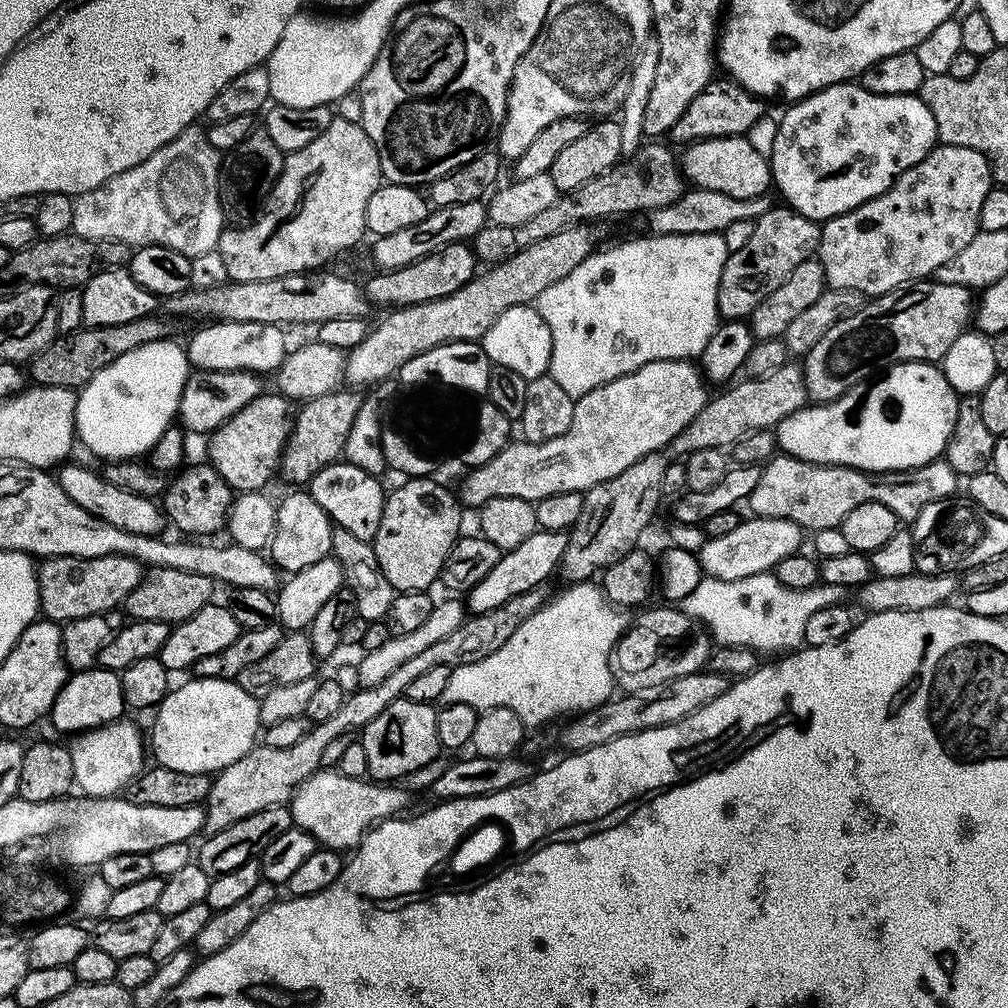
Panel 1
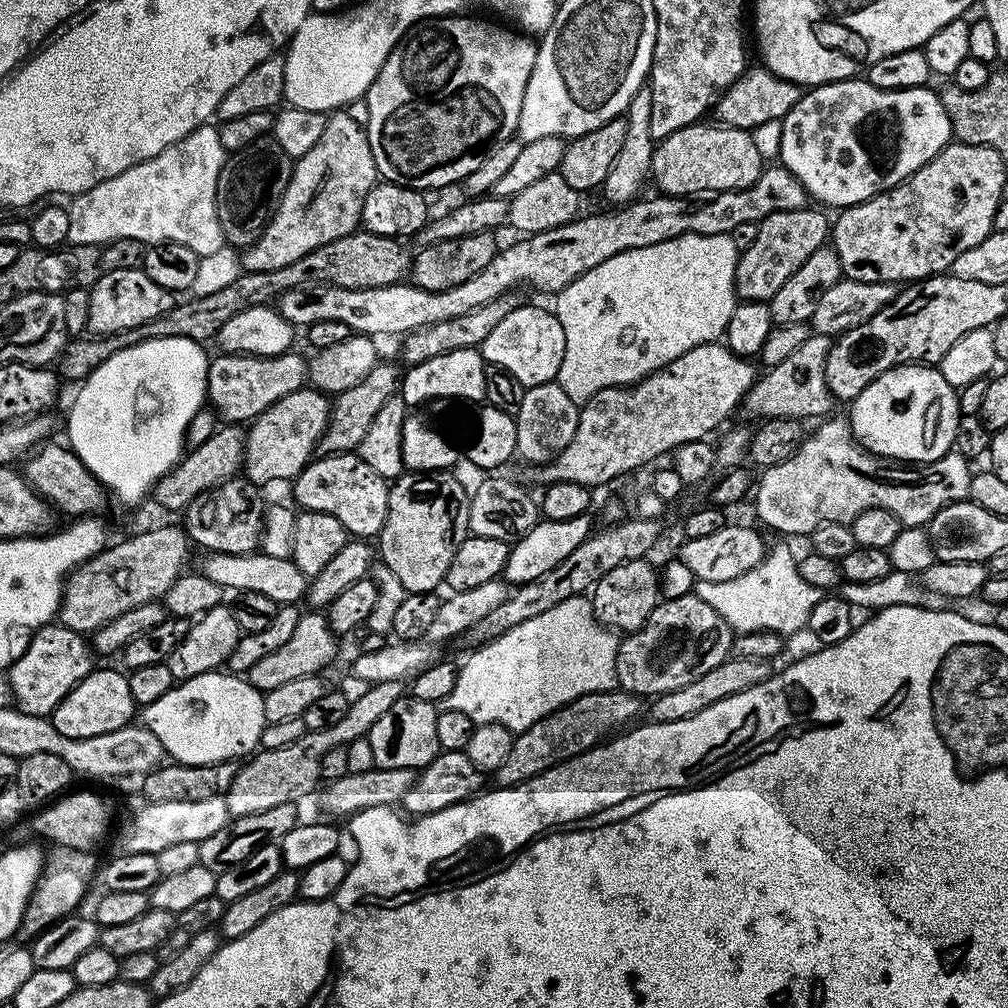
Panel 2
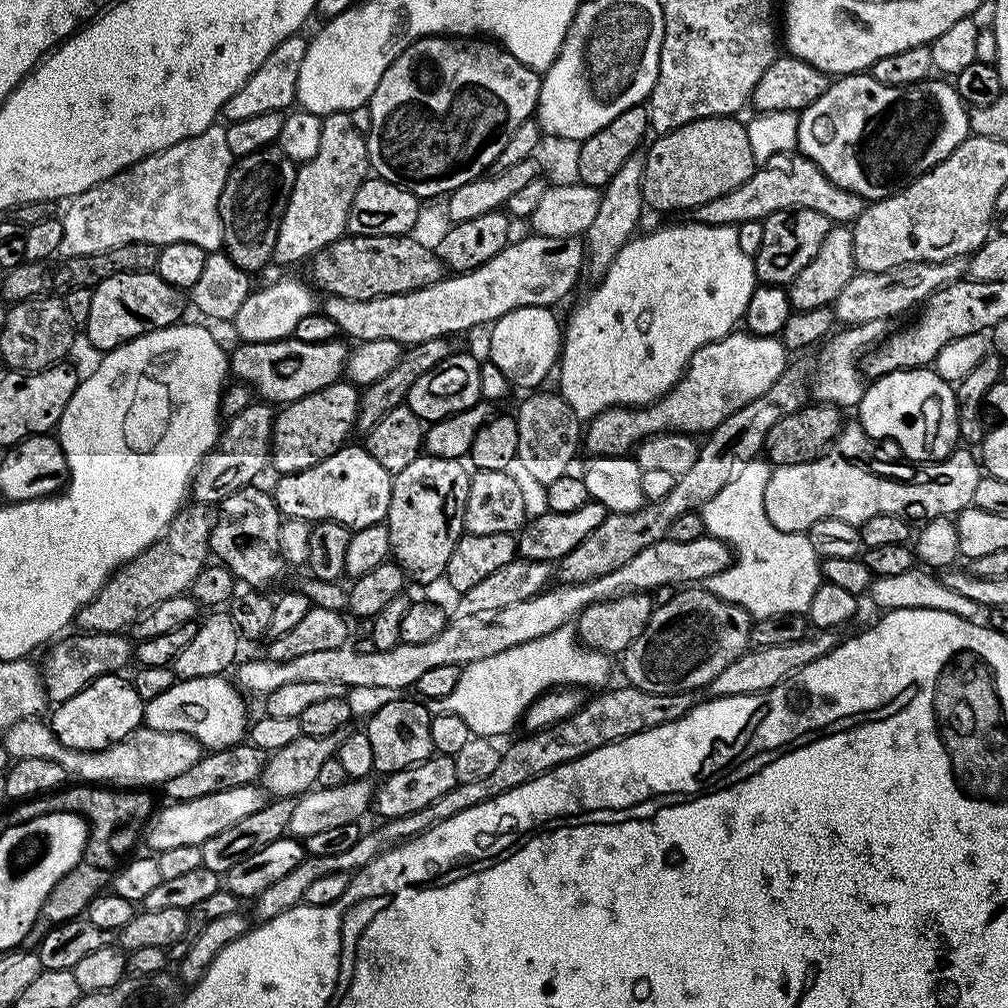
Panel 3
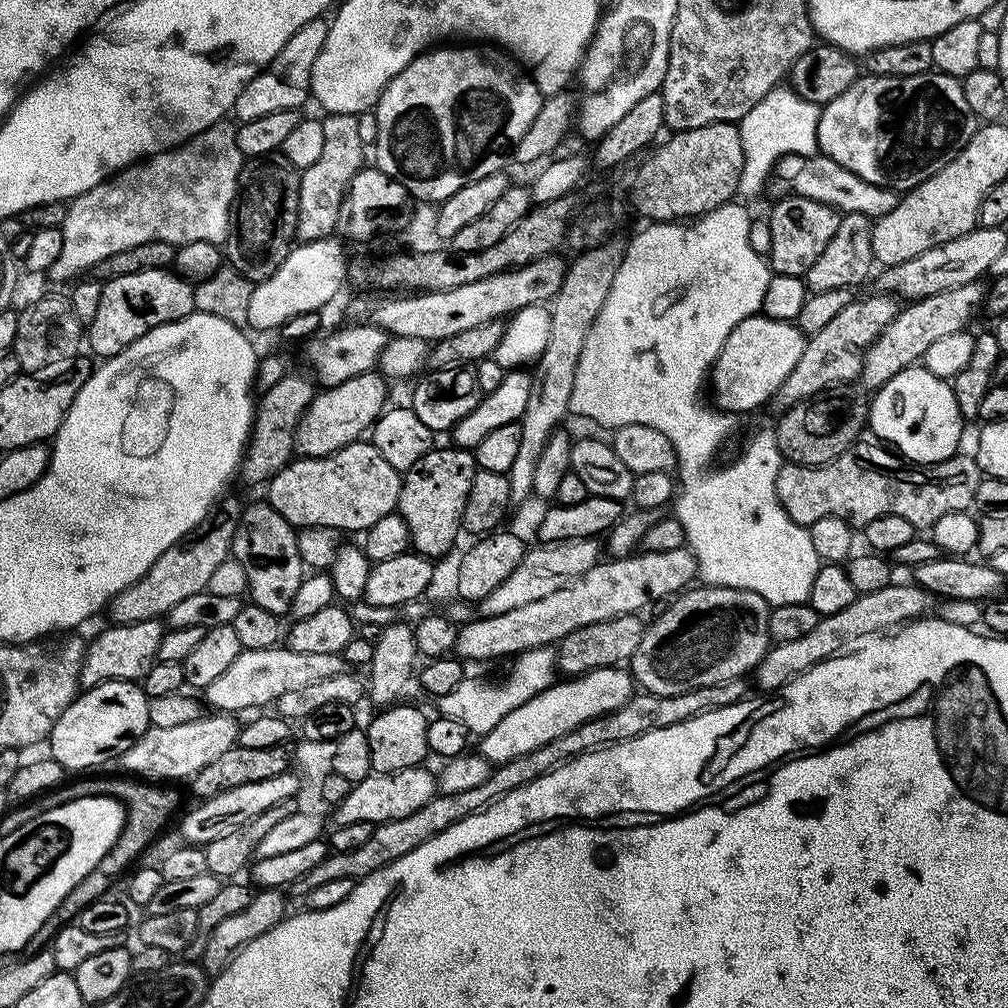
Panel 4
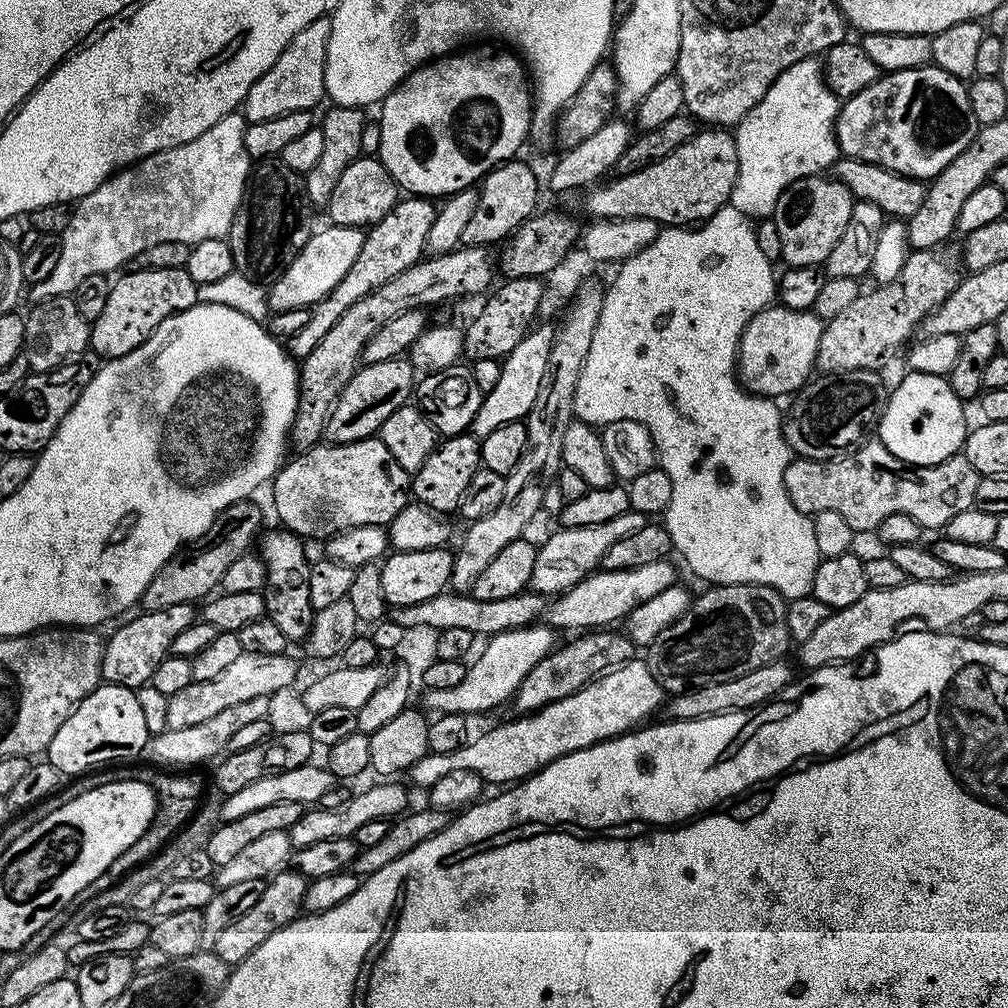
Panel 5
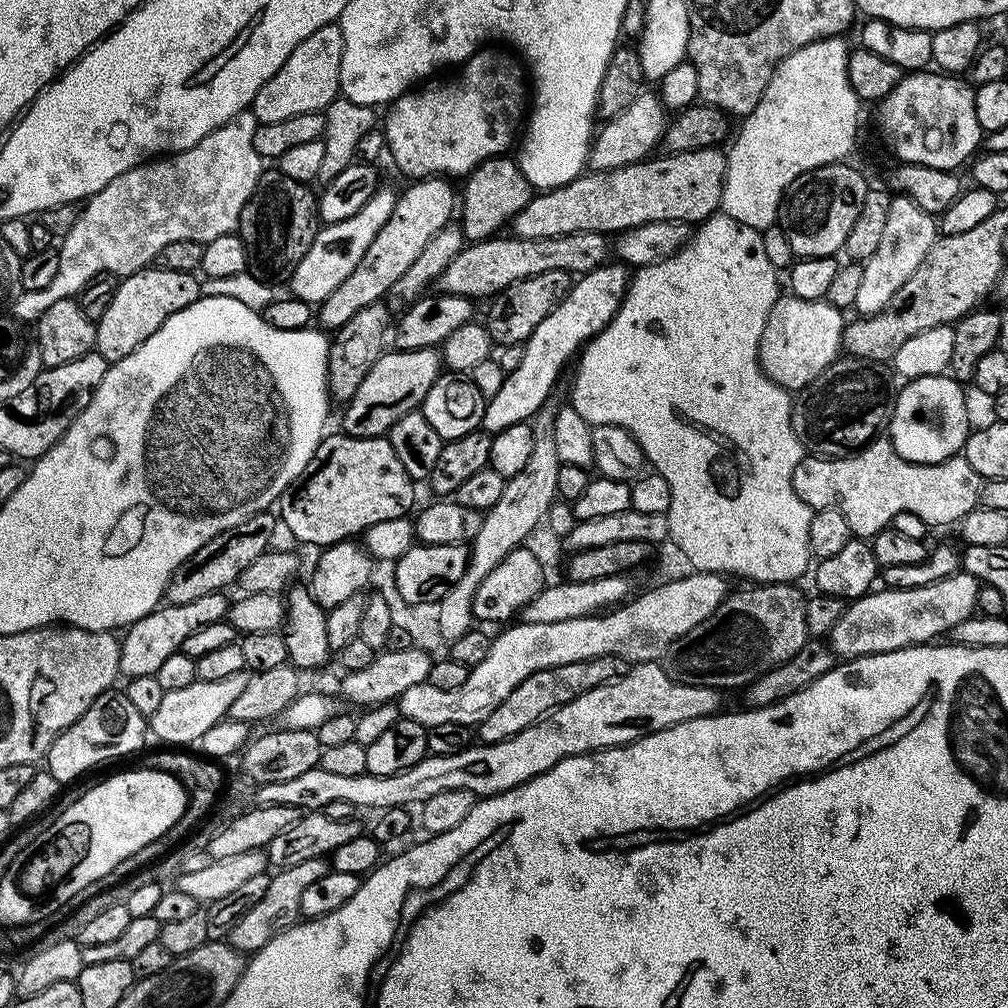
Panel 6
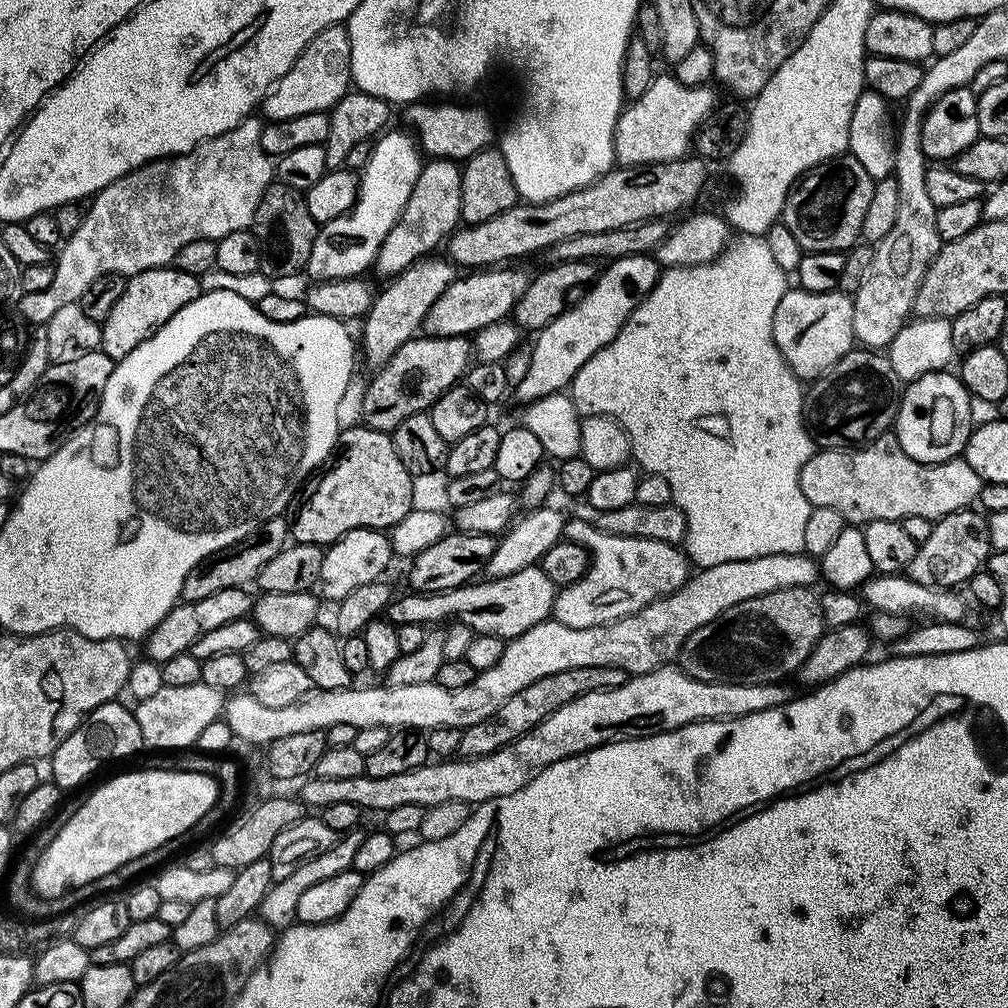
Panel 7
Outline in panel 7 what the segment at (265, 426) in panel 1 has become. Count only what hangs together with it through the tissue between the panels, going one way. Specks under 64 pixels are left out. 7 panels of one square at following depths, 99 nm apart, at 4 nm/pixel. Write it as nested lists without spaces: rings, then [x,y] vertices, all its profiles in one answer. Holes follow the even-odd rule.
[[[425,336],[406,341],[390,358],[390,362],[375,373],[376,376],[368,384],[364,397],[360,400],[360,416],[363,427],[373,428],[379,432],[391,433],[392,429],[410,414],[428,412],[446,390],[457,387],[458,382],[465,379],[466,373],[474,360],[474,344],[467,336]]]

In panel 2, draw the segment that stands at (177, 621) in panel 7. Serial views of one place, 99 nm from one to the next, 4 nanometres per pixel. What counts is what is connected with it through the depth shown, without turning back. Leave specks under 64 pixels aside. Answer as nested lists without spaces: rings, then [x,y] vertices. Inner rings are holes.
[[[59,622],[39,628],[26,650],[6,672],[14,707],[26,714],[51,717],[58,702],[62,702],[62,698],[70,694],[74,685],[82,682],[82,678],[86,678],[94,670],[92,660],[94,661],[93,649],[81,633],[70,630]]]

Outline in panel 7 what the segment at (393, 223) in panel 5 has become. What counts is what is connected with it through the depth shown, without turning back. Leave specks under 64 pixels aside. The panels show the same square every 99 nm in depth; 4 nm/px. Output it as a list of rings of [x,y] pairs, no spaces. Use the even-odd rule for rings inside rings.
[[[429,159],[421,167],[418,182],[410,190],[410,198],[398,218],[398,222],[386,234],[376,255],[374,272],[383,278],[397,276],[417,260],[425,259],[436,247],[443,245],[461,223],[462,174],[461,165],[454,160]]]

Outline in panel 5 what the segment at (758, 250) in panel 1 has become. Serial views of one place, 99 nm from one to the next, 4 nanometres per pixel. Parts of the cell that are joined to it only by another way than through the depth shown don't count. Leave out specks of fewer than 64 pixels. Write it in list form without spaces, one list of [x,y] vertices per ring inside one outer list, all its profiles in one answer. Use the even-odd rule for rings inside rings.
[[[817,174],[803,176],[785,189],[777,200],[770,219],[778,226],[778,239],[782,242],[780,260],[789,268],[815,268],[830,258],[838,238],[850,222],[854,197],[840,180]]]

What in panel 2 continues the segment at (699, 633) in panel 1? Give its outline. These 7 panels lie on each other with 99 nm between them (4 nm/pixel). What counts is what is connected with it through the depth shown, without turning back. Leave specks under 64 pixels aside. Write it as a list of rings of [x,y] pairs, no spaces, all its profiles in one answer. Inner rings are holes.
[[[695,594],[673,600],[661,599],[643,626],[636,632],[627,633],[617,643],[614,673],[617,685],[641,698],[655,698],[670,690],[679,690],[681,686],[690,686],[694,678],[702,678],[702,674],[714,670],[714,666],[729,659],[733,639],[731,626],[718,614],[718,610],[702,602],[702,598],[698,598]]]

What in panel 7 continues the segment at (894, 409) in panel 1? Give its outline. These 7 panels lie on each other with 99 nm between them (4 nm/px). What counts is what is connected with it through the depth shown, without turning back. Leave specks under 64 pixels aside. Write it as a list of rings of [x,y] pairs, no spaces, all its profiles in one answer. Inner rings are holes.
[[[951,371],[931,372],[922,378],[911,381],[903,389],[900,397],[900,410],[896,413],[894,434],[910,454],[923,464],[941,464],[943,460],[955,460],[964,451],[968,433],[974,427],[972,404],[968,392],[959,375]]]

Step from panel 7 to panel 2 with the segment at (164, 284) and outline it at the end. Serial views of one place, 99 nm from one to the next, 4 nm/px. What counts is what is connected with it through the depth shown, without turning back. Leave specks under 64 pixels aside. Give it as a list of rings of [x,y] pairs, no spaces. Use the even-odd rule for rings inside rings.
[[[143,267],[131,268],[130,270],[110,270],[90,290],[90,318],[88,319],[87,331],[94,336],[116,336],[122,330],[130,330],[134,326],[142,326],[150,322],[150,318],[158,318],[158,314],[166,314],[174,303],[174,293],[158,286],[158,282],[150,279]]]

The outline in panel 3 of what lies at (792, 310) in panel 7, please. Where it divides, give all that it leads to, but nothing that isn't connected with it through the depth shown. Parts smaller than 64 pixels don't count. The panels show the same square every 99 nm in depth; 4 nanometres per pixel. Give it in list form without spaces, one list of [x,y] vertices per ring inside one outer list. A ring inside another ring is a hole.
[[[733,330],[720,340],[702,346],[690,358],[679,382],[665,396],[652,404],[608,408],[587,421],[583,429],[582,448],[589,457],[625,456],[641,440],[663,432],[707,434],[713,432],[734,410],[746,402],[762,398],[790,363],[790,353],[774,336],[753,336],[747,330]]]

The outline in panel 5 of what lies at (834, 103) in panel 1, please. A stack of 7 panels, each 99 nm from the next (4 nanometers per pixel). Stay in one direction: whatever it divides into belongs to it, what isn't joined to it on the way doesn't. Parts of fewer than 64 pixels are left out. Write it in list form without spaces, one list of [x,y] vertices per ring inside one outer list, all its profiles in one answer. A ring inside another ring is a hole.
[[[929,66],[885,72],[873,84],[866,86],[866,90],[843,101],[836,114],[836,141],[844,156],[853,156],[856,160],[928,182],[946,170],[946,166],[950,166],[950,162],[970,146],[977,127],[965,81],[946,74],[946,70]]]

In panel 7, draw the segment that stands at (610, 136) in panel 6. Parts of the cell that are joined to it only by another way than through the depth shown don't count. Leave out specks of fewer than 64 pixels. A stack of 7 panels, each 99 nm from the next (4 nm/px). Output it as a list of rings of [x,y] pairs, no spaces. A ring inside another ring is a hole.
[[[657,75],[650,86],[646,86],[646,94],[631,101],[616,119],[616,129],[612,135],[615,163],[620,166],[639,166],[685,159],[693,147],[697,130],[712,115],[717,104],[712,86],[699,84],[688,88],[678,82],[675,75]]]

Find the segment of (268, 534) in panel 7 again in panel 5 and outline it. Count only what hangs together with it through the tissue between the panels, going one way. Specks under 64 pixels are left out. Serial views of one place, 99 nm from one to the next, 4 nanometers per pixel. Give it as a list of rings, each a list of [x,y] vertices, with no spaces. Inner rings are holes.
[[[247,499],[231,504],[212,523],[205,536],[201,536],[191,546],[185,547],[166,561],[158,570],[158,574],[154,574],[150,586],[146,586],[142,601],[143,611],[165,612],[170,606],[195,605],[211,597],[220,588],[222,574],[226,574],[228,567],[236,559],[242,558],[242,554],[246,554],[261,535],[260,523],[264,520],[264,512],[252,503],[256,502]]]

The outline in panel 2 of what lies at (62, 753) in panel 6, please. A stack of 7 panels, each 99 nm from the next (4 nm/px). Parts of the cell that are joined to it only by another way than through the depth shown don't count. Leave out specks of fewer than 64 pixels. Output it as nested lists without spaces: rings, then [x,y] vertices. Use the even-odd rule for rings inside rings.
[[[97,667],[82,682],[78,682],[58,702],[51,714],[51,722],[58,734],[66,734],[66,738],[94,738],[98,734],[110,734],[110,730],[127,728],[133,723],[138,705],[130,694],[130,682],[123,671],[115,672],[112,668]]]

